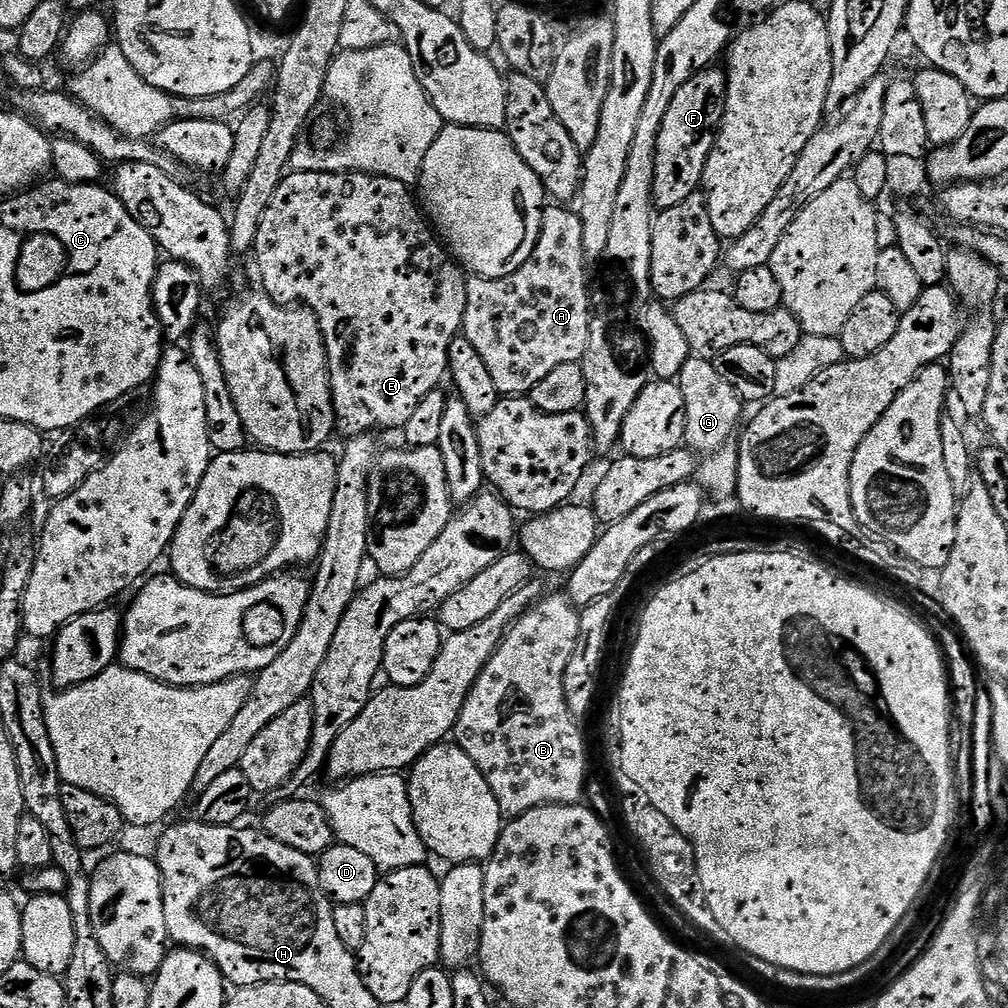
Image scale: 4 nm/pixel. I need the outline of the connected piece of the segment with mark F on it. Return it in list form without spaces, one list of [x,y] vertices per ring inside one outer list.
[[[719,67],[704,68],[670,102],[662,130],[658,130],[658,146],[654,162],[654,204],[657,209],[678,206],[678,202],[701,191],[710,150],[716,146],[716,136],[724,117],[728,97],[728,77]]]

